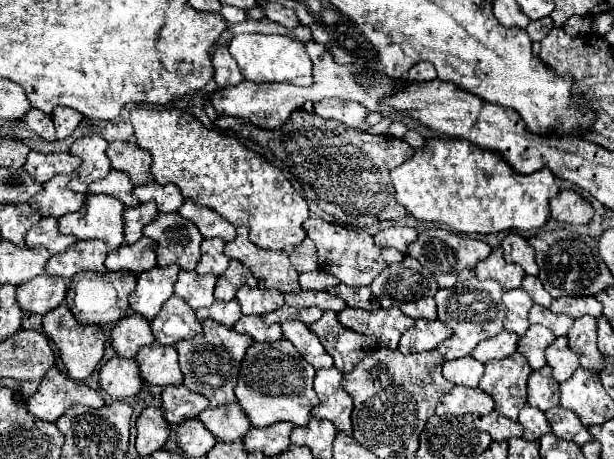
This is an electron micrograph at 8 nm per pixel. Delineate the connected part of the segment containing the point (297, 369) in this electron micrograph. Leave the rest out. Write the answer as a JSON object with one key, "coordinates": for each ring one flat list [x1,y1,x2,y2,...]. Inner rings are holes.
{"coordinates":[[288,339,274,343,254,343,242,359,236,385,236,401,258,429,278,421,290,421,296,427,306,427,310,421,310,409,318,403,312,387,314,373,314,367,298,355]]}

